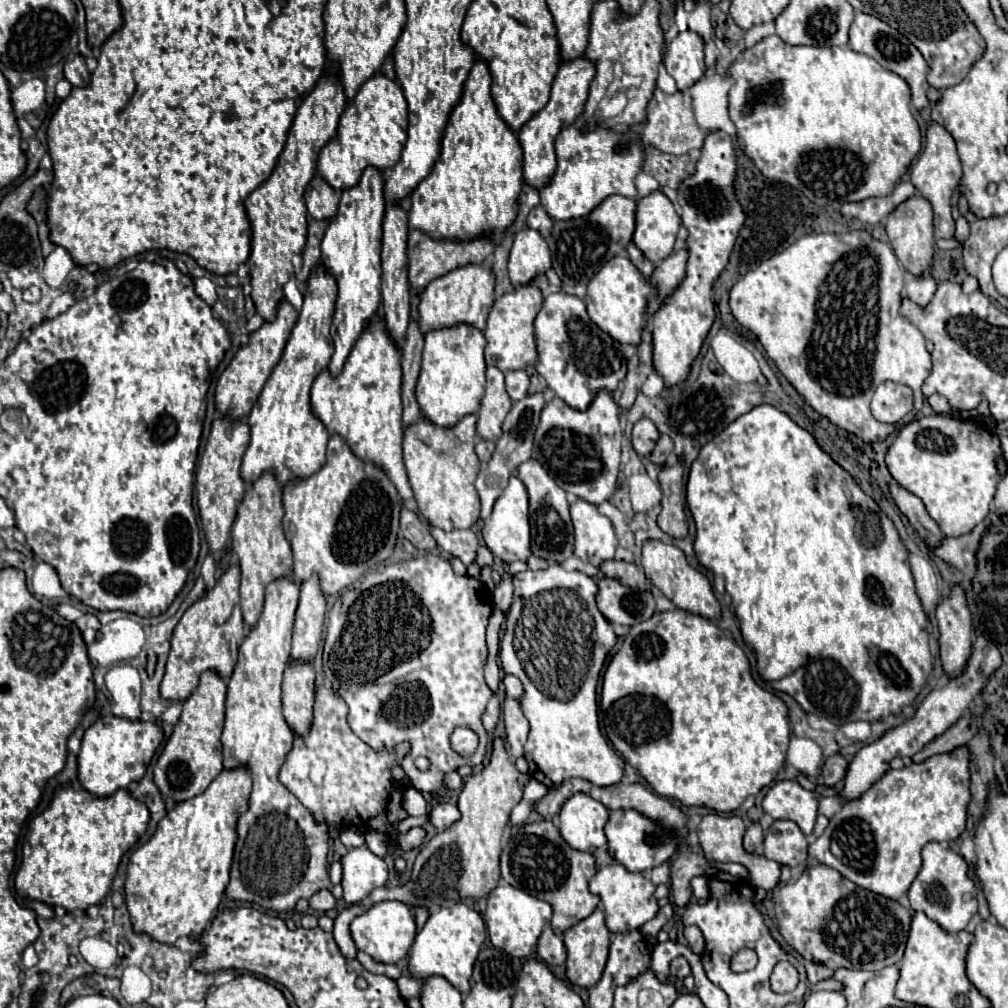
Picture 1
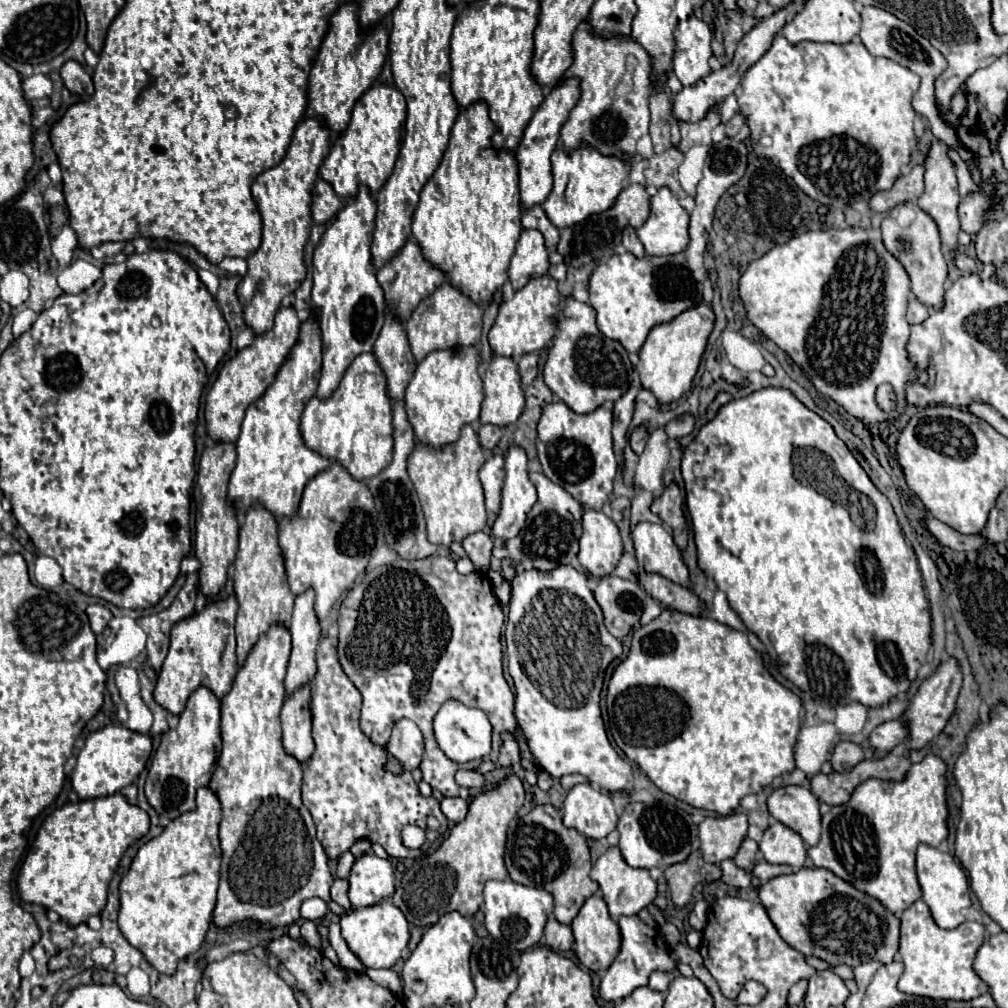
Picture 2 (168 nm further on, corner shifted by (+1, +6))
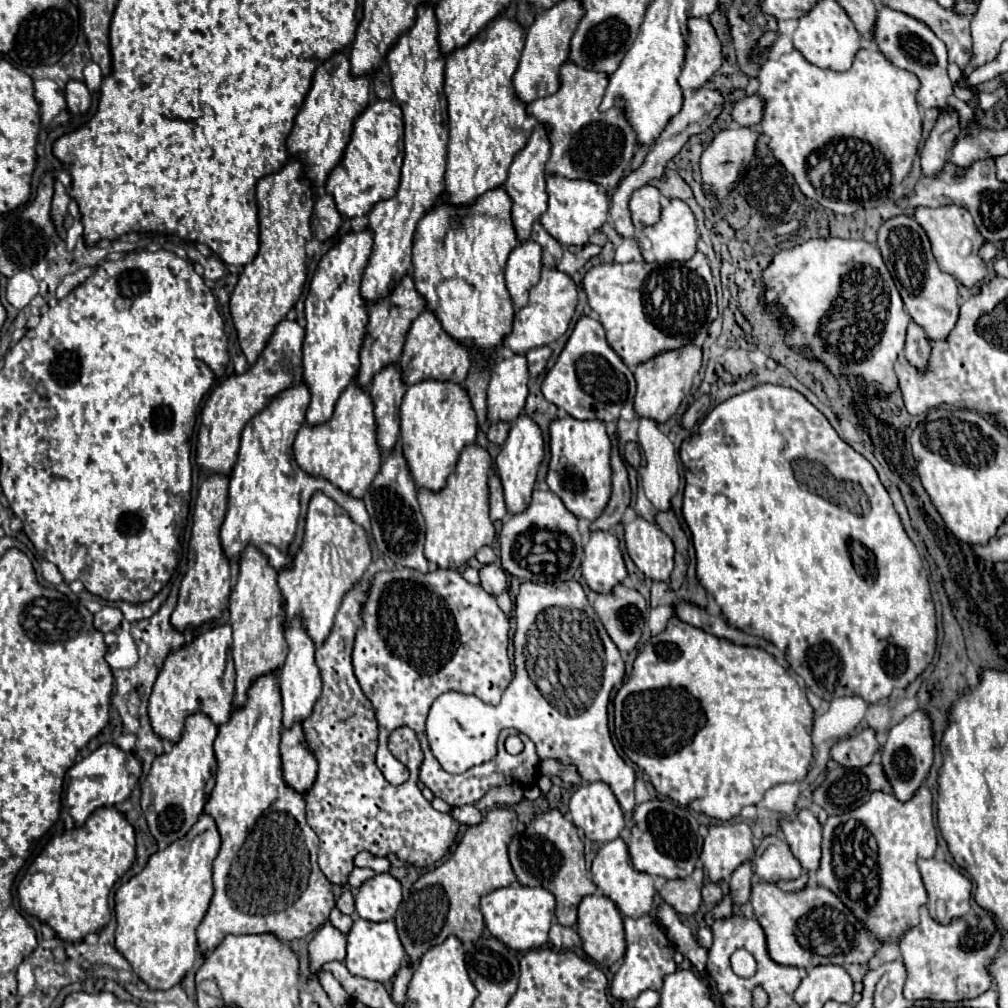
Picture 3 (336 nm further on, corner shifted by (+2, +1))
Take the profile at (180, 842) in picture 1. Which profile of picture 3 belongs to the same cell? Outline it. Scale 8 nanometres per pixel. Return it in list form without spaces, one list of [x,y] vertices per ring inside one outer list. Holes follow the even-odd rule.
[[[202,813],[192,825],[192,829],[180,839],[168,845],[162,851],[150,855],[142,873],[132,877],[128,883],[120,885],[116,891],[116,949],[130,961],[134,973],[150,987],[150,989],[172,989],[178,985],[186,973],[192,969],[196,959],[196,929],[202,923],[208,905],[214,895],[212,887],[212,861],[220,849],[220,833],[210,815]]]

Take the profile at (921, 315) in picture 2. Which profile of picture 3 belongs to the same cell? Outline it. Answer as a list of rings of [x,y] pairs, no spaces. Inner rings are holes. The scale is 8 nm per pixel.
[[[910,321],[908,333],[906,333],[906,347],[904,347],[904,357],[916,365],[916,367],[926,367],[928,357],[930,357],[930,345],[924,329]]]

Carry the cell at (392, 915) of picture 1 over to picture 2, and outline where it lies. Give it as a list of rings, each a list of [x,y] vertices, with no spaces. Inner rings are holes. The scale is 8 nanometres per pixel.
[[[391,902],[375,904],[373,908],[357,908],[341,918],[341,936],[349,950],[365,964],[365,968],[391,968],[409,942],[409,924],[403,912]]]

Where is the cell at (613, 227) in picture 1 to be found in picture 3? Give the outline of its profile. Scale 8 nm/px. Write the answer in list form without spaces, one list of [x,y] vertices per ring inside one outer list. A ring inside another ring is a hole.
[[[652,185],[640,187],[630,199],[630,213],[636,231],[654,225],[660,219],[660,191]]]

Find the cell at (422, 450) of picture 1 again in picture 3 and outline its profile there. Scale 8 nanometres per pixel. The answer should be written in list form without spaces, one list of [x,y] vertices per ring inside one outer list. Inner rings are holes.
[[[466,445],[458,457],[454,471],[448,475],[446,485],[432,493],[430,489],[418,489],[418,503],[426,519],[426,549],[424,557],[442,567],[462,567],[482,545],[492,545],[496,531],[488,517],[488,473],[490,455],[480,445]]]

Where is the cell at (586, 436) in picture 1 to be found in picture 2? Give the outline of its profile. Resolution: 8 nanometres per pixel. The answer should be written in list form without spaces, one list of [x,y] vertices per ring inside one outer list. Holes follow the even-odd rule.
[[[563,402],[549,404],[539,420],[537,454],[543,474],[557,486],[565,488],[585,510],[601,510],[613,492],[617,456],[613,452],[611,424],[613,414],[605,406],[591,414],[573,414]]]

